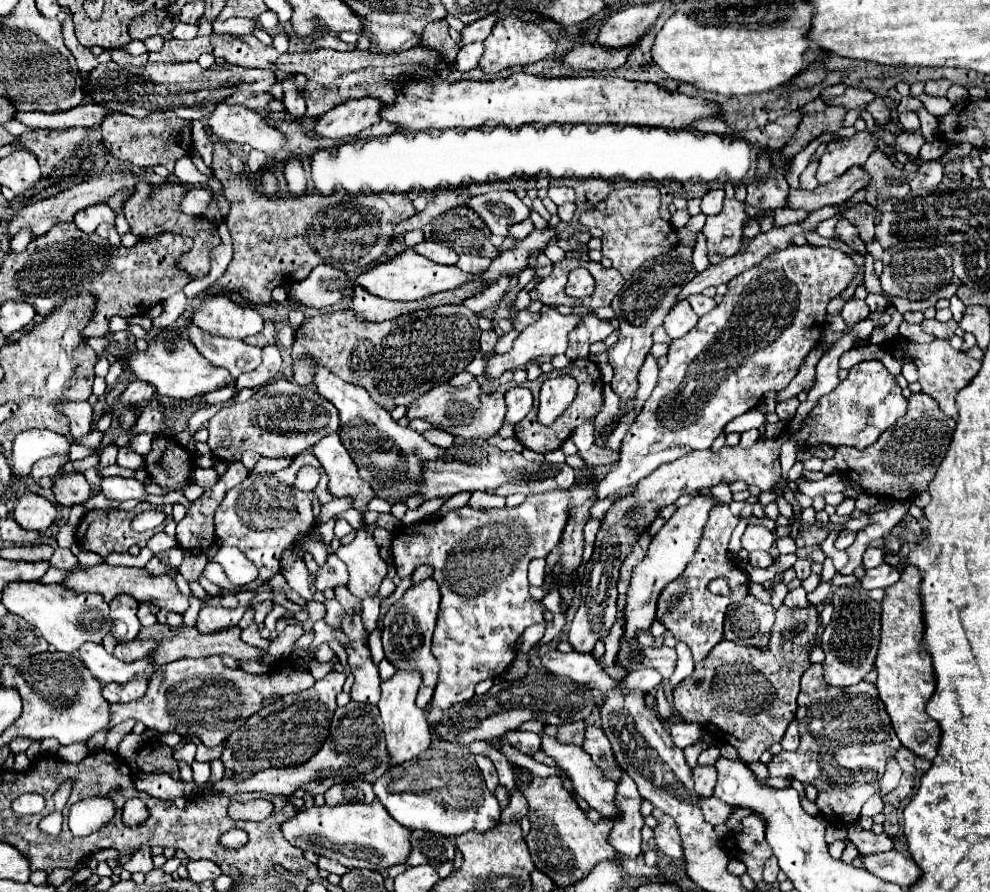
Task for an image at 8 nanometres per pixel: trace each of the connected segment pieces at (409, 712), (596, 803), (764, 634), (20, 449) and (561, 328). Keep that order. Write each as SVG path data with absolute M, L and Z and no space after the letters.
M397 671L393 677L387 681L381 681L381 701L379 701L379 711L383 719L383 731L387 739L387 749L391 755L391 765L397 765L401 761L417 757L417 753L423 753L431 745L431 729L427 723L427 715L423 709L415 705L415 697L421 685L421 673L415 671Z
M541 737L541 749L553 757L569 777L575 791L589 803L591 809L599 811L607 819L617 819L619 809L615 803L617 785L613 781L605 781L601 777L601 769L593 769L593 761L581 747L561 745L555 737Z
M747 595L737 605L727 609L725 617L725 639L737 645L765 647L771 637L775 621L775 609L771 603L763 603L753 595Z
M29 429L15 437L11 451L11 471L15 477L27 477L31 467L41 457L49 457L53 453L67 453L69 439L57 435L47 429Z
M547 309L541 319L533 325L529 325L513 343L511 351L503 353L503 355L493 355L487 359L485 365L485 373L489 379L499 379L505 371L515 371L515 369L523 369L527 367L531 361L535 361L535 357L541 355L563 355L567 351L567 335L571 329L575 329L575 325L579 323L579 315L561 315L555 309Z

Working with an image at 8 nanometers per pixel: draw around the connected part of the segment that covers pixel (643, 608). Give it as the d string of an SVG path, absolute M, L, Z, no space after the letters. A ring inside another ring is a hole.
M699 495L689 505L679 507L677 513L653 537L645 559L633 569L633 577L631 577L631 583L627 589L627 601L625 601L625 609L623 609L623 621L625 621L623 637L625 639L629 639L629 641L635 639L639 631L647 631L651 627L651 623L655 621L657 599L659 599L661 591L665 589L667 583L675 581L685 571L687 563L691 561L693 553L699 547L709 509L713 509L713 507L715 507L715 503L713 503L711 495Z

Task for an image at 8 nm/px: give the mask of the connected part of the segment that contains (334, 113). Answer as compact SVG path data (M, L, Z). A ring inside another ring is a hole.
M373 97L345 101L333 107L331 111L323 113L315 121L313 131L319 137L333 139L333 141L345 139L345 137L357 137L361 129L367 129L373 123L381 121L381 109L383 109L383 103Z

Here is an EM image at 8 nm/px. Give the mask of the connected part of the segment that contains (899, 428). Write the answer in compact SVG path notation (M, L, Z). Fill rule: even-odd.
M913 393L909 397L907 413L893 427L881 433L873 445L861 451L853 447L837 447L837 469L849 481L857 483L867 495L909 501L917 493L927 491L929 481L935 477L935 471L949 449L955 425L957 421L941 413L939 403L933 401L931 395Z

